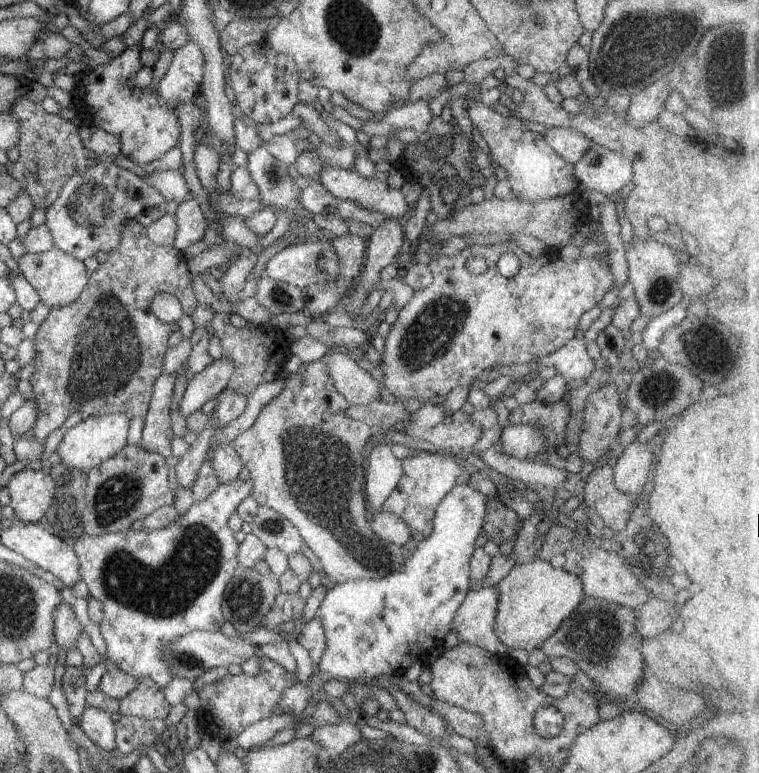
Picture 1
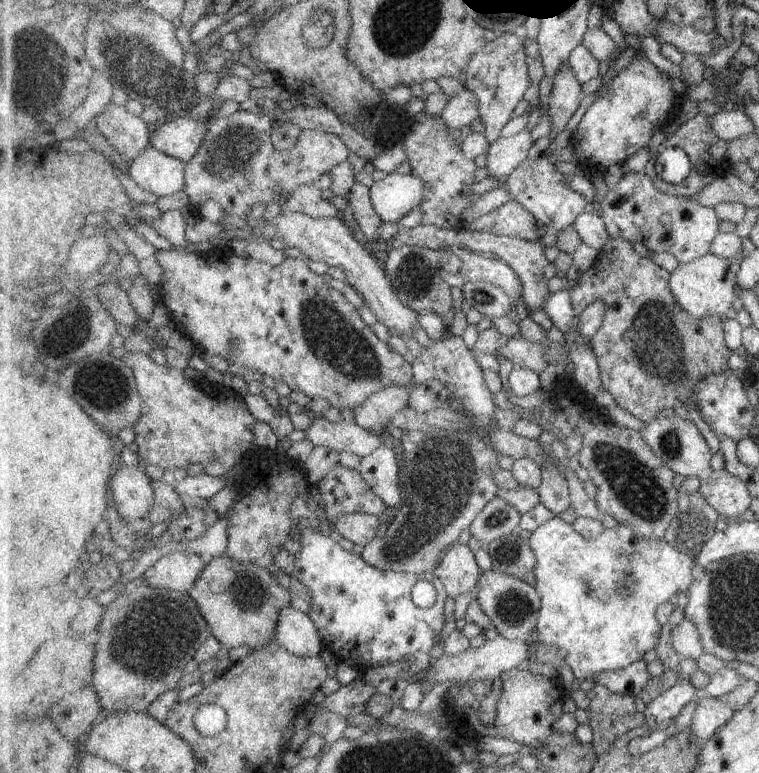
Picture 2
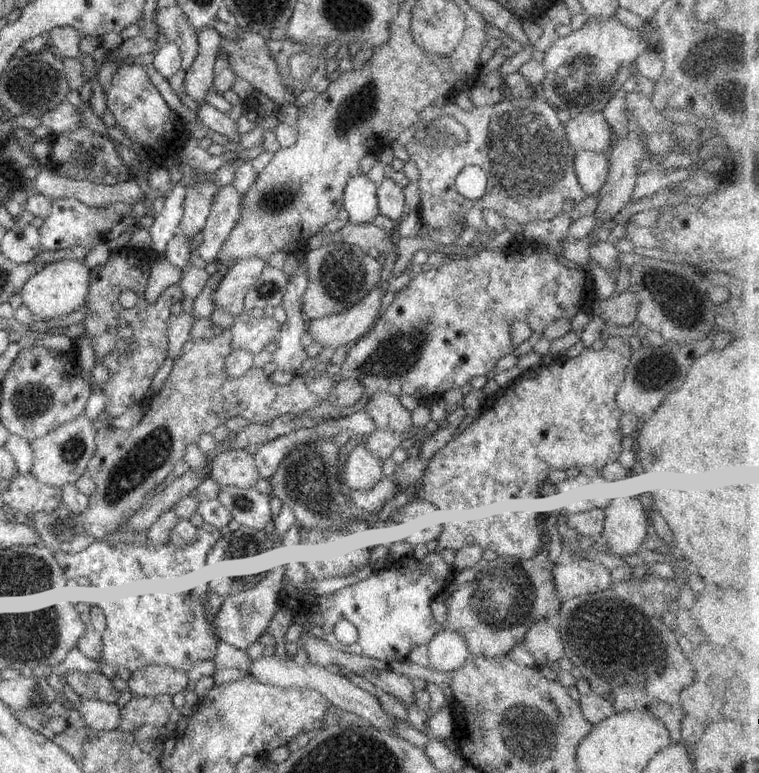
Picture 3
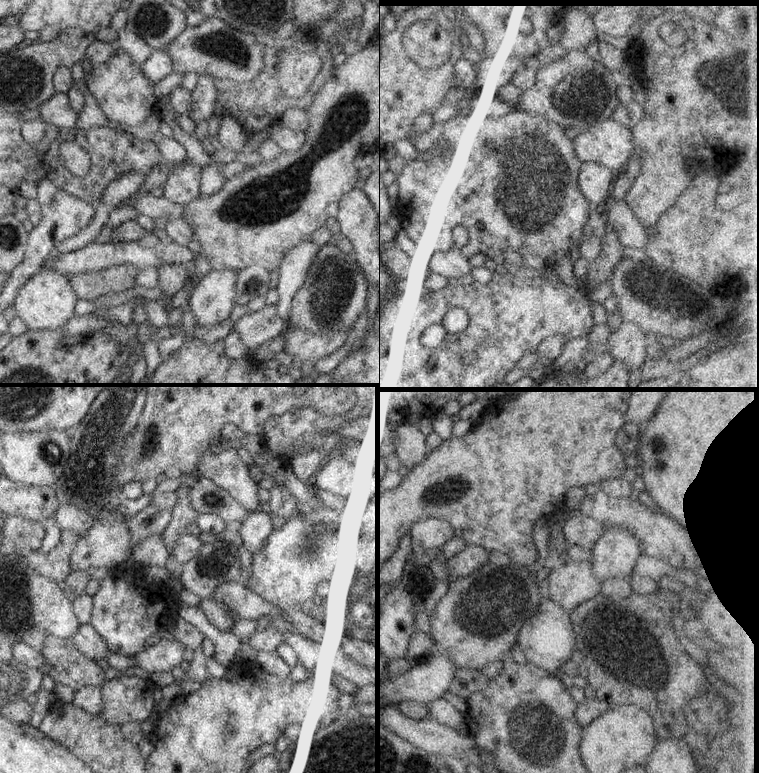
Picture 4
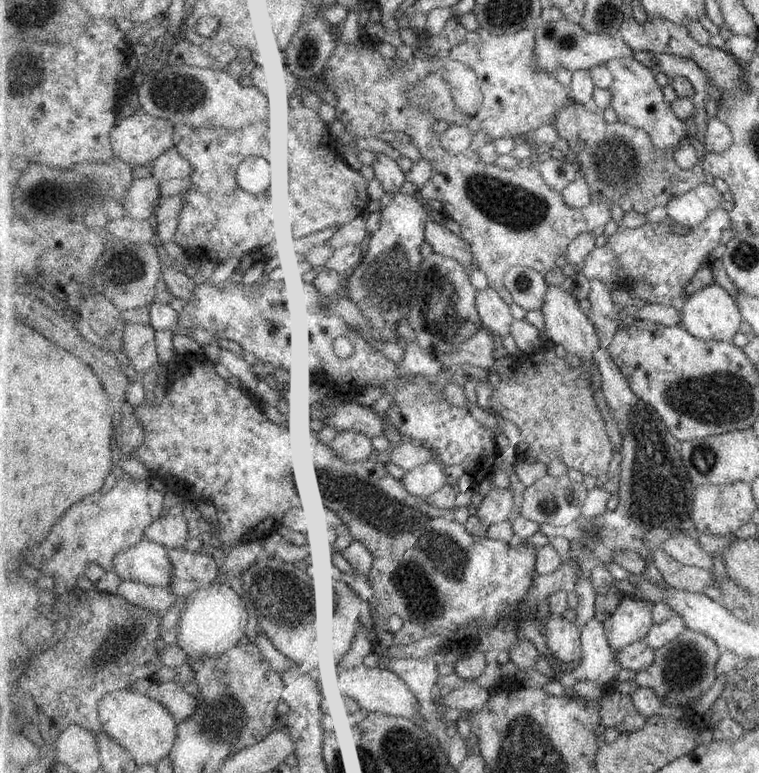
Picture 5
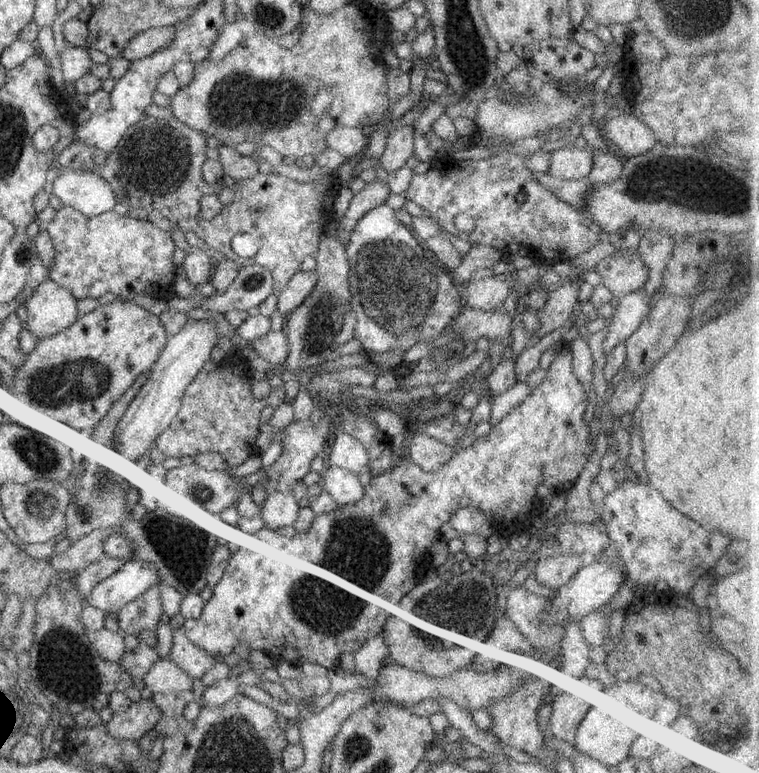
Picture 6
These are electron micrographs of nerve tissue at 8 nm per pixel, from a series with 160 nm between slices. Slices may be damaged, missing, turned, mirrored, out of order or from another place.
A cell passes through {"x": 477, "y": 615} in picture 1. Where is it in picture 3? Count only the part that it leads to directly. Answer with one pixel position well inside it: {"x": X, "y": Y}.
{"x": 447, "y": 651}

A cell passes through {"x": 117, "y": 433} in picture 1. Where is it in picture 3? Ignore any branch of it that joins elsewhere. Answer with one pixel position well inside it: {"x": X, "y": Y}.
{"x": 62, "y": 457}

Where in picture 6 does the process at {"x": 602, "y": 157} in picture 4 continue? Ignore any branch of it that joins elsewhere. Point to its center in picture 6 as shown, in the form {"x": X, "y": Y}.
{"x": 631, "y": 138}

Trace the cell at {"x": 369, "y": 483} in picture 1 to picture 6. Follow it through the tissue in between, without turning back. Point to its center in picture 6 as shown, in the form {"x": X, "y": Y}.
{"x": 345, "y": 486}

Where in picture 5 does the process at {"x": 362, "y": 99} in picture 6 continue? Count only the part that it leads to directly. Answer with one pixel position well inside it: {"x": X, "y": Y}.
{"x": 515, "y": 99}

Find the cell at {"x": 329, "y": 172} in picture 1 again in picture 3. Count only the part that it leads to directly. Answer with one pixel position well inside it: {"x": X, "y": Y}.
{"x": 361, "y": 196}

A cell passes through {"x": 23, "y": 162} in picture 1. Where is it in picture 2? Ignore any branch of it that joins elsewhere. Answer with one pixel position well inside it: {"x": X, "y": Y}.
{"x": 706, "y": 153}

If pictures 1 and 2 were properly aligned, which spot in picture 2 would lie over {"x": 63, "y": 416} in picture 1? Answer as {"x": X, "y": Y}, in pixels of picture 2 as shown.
{"x": 695, "y": 416}

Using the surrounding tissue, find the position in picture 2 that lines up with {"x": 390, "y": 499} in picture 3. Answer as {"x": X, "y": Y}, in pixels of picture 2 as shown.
{"x": 367, "y": 505}

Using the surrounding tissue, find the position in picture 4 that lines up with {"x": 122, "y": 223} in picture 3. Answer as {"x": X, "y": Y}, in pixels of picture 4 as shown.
{"x": 112, "y": 223}

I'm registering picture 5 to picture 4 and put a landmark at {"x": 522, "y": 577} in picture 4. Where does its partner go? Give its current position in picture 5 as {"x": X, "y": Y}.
{"x": 232, "y": 567}

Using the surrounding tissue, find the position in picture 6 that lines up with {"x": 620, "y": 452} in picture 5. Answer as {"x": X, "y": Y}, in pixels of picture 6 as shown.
{"x": 139, "y": 442}

